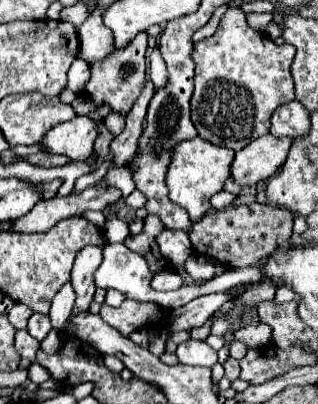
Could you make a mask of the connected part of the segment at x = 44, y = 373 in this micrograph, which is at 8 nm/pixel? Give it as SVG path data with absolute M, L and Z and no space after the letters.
M35 362L35 364L29 366L29 380L33 380L35 384L43 384L43 382L51 380L51 374L49 374L47 368L43 368L41 364Z

